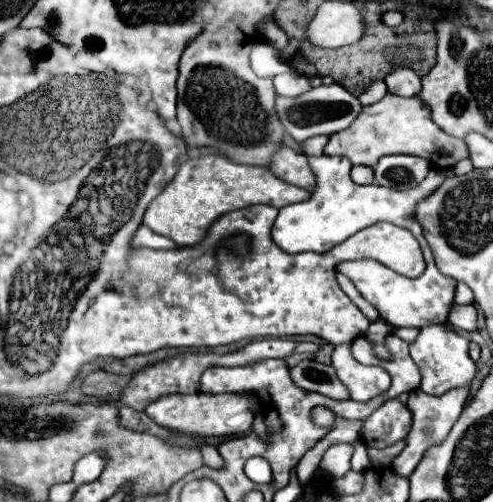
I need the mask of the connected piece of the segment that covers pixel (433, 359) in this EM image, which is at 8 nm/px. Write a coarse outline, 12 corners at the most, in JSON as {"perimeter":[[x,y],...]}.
{"perimeter":[[443,324],[419,330],[411,358],[420,389],[471,384],[469,340]]}

